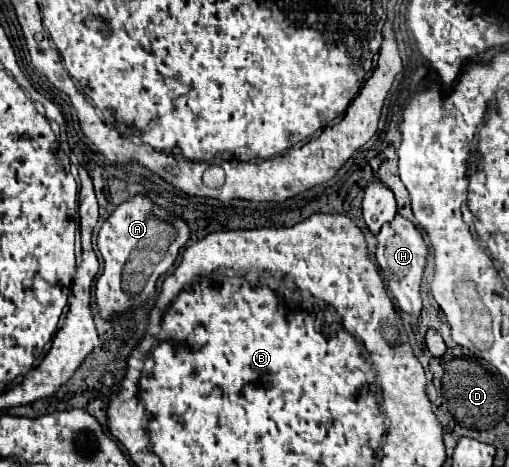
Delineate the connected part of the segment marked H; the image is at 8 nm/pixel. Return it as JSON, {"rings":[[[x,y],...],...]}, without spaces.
{"rings":[[[395,216],[391,224],[383,226],[383,232],[377,236],[377,264],[387,274],[387,288],[395,298],[395,304],[401,312],[419,318],[421,314],[421,296],[419,296],[419,284],[425,268],[427,258],[427,244],[421,238],[421,232],[403,216]]]}

